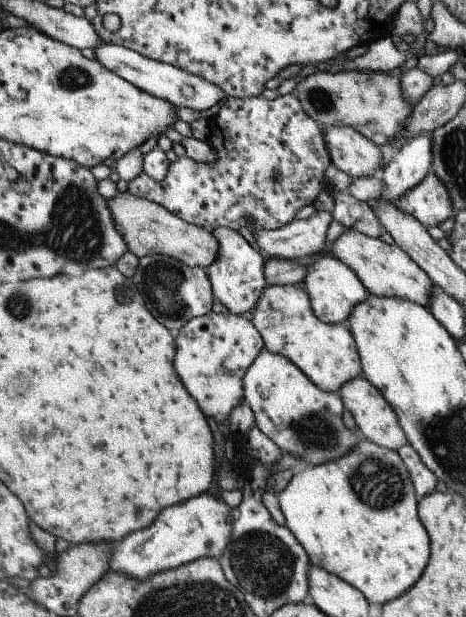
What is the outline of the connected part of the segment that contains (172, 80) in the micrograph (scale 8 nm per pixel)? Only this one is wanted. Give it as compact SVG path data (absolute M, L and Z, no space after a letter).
M103 42L93 49L93 53L95 53L95 60L100 65L103 65L105 69L115 73L127 83L136 86L137 89L145 91L148 95L169 101L174 107L205 111L219 101L227 99L227 95L219 87L215 87L213 83L201 79L199 75L191 75L191 73L187 73L183 69L177 69L173 65L158 63L153 61L153 59L142 57L139 53L131 51L131 49Z

